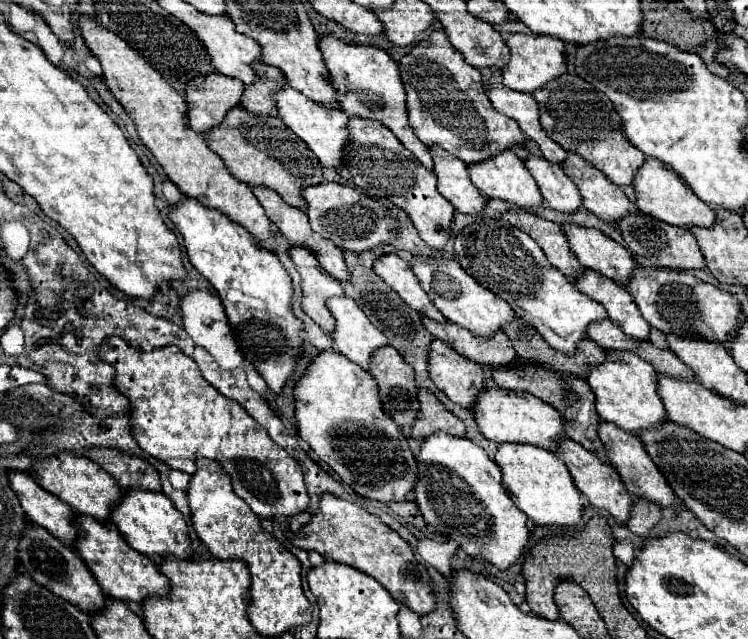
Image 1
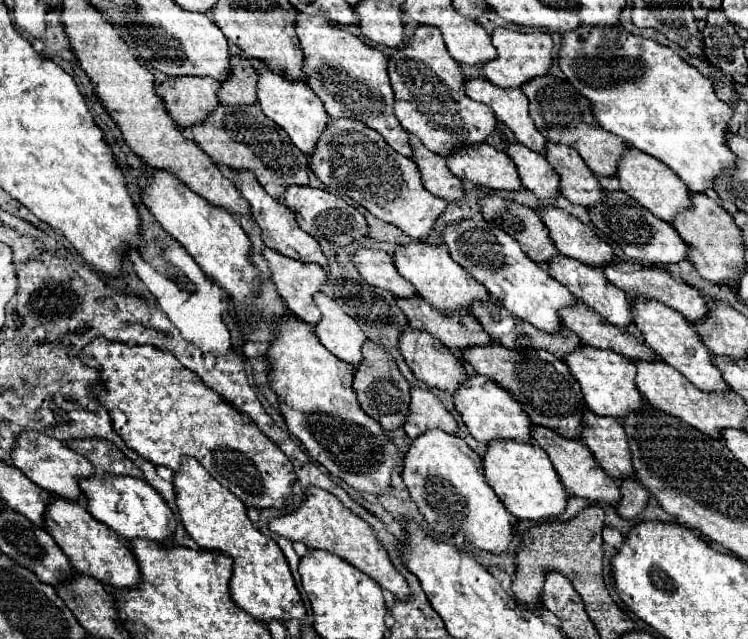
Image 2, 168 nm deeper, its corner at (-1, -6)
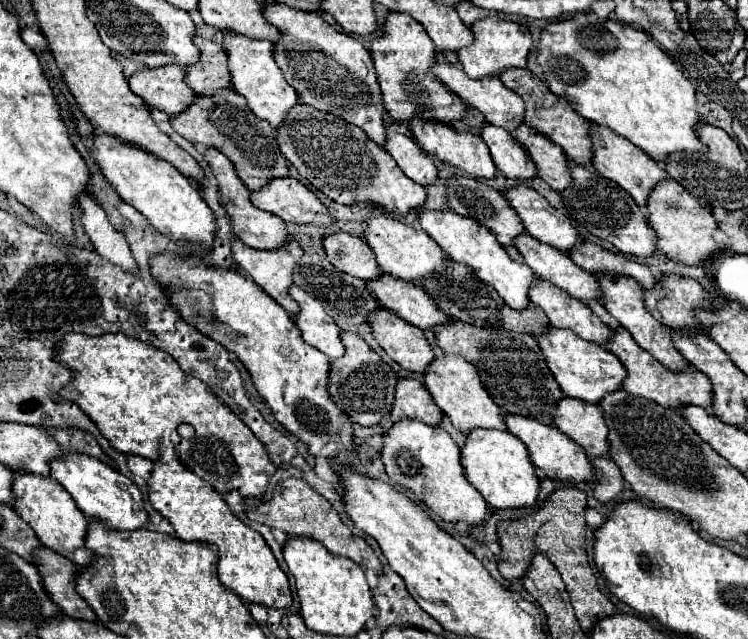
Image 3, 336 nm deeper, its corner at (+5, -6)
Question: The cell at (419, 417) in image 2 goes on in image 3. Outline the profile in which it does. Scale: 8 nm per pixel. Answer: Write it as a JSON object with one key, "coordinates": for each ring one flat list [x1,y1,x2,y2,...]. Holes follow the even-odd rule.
{"coordinates":[[400,378,396,384,396,400,390,416,392,422,420,420,428,426,438,426,442,420,442,410,434,404,430,392,418,380]]}

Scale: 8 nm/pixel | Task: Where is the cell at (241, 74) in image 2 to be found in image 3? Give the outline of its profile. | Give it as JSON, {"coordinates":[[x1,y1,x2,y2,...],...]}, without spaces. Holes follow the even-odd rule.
{"coordinates":[[198,38,196,46,202,52,202,62,196,68,186,68,186,82,198,96,214,96,220,88,232,88,228,70,228,54,220,44]]}

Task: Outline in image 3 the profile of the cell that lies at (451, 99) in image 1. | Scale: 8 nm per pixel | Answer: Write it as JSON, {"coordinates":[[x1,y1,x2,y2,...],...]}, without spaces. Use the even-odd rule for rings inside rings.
{"coordinates":[[390,12,384,24,384,36,372,42,370,54,382,88,384,108,396,122,410,122,416,114,424,120,442,124,452,124,464,118,466,106,460,96,450,92,432,72,432,64,436,64,438,56,436,46,432,44,426,28,422,28,422,24,418,24,412,16]]}

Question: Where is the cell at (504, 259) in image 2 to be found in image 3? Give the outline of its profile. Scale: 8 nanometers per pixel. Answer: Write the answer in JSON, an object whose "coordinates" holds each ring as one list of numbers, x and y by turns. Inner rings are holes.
{"coordinates":[[424,210,420,214,420,224,432,236,432,240,446,252,450,260,468,266,482,282,494,286,494,290,510,308,514,308,516,312,522,312,528,308,530,298,526,294,530,292,532,284,538,282,538,276,534,276,534,272,526,264,514,262,504,250,504,246,496,240,496,236,488,232,488,228,484,228,472,218,460,216,450,210,444,210,444,212]]}

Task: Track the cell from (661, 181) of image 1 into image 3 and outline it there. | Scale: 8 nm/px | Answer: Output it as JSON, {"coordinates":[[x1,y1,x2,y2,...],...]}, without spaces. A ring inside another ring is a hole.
{"coordinates":[[594,124,590,136,594,140,594,158,592,158,594,168,600,174,604,174,606,178,610,178,612,182,616,182,618,186,622,186,636,200,636,204,640,208,644,208,648,202,648,196,652,194,656,184,660,184,668,178,668,172,654,158,650,158,646,152,642,152,638,146,634,146,624,136,618,136,608,128,600,128]]}

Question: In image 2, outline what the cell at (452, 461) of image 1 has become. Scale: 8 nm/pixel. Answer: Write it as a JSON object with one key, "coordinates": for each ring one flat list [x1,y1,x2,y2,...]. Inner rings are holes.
{"coordinates":[[428,430,410,442,402,464,402,480,418,510,436,532,462,536,482,550,502,554,512,540,514,516,488,488,482,470,482,458,462,438,444,430]]}

